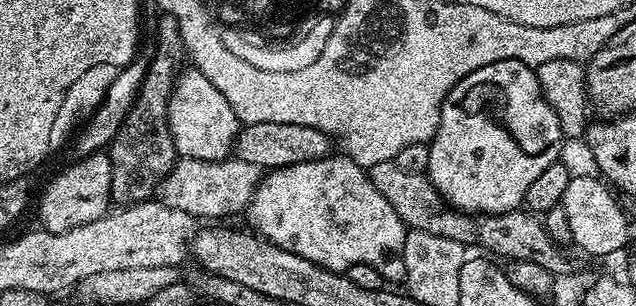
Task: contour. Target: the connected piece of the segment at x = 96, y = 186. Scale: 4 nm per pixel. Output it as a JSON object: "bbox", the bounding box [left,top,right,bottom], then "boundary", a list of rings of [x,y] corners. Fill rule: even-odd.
{"bbox":[39,152,112,234],"boundary":[[[97,152],[77,158],[48,187],[40,198],[39,225],[50,234],[70,232],[82,224],[90,224],[109,213],[112,202],[112,165],[107,153]]]}

